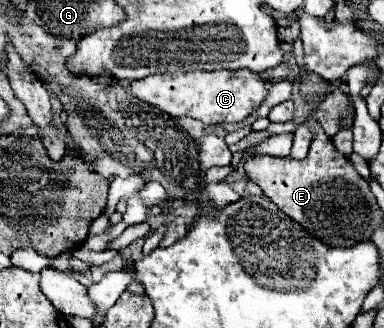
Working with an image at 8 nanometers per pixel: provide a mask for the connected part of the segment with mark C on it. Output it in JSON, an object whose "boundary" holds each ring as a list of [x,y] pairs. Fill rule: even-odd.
{"boundary":[[[241,70],[241,72],[173,72],[173,74],[155,74],[125,86],[125,92],[167,112],[169,116],[189,116],[201,120],[205,126],[239,122],[253,114],[263,98],[267,96],[267,86],[259,74]]]}

